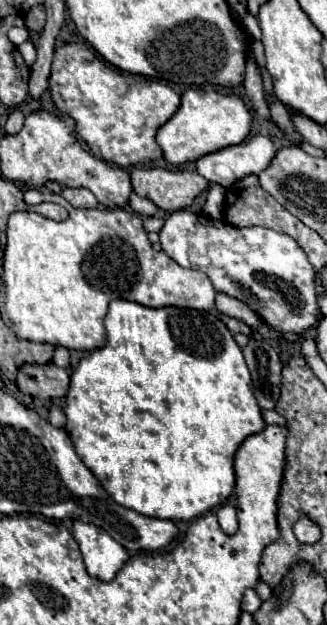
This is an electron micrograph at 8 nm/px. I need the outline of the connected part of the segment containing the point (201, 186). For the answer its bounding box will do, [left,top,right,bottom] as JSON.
[130,168,210,212]

